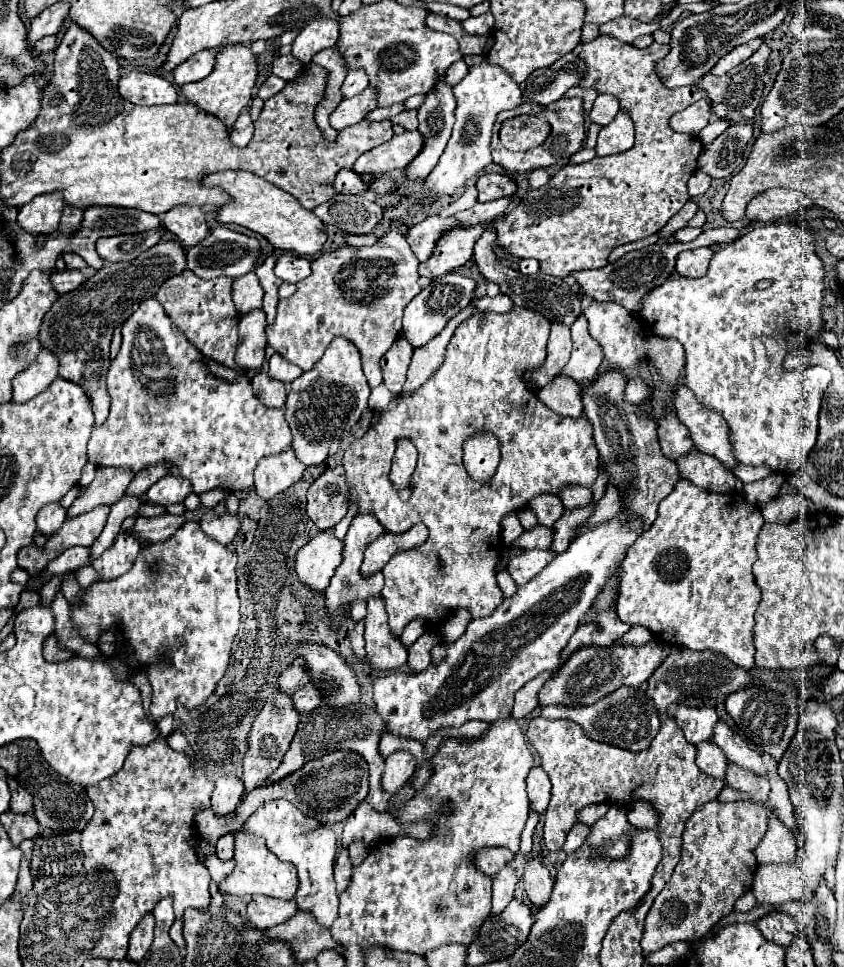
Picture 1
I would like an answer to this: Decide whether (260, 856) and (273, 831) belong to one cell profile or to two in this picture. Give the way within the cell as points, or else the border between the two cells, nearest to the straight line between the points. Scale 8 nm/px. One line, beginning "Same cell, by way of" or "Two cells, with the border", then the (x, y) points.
Two cells, with the border (240, 831), (246, 835), (264, 840), (266, 847), (278, 859), (295, 865), (299, 879), (295, 900)

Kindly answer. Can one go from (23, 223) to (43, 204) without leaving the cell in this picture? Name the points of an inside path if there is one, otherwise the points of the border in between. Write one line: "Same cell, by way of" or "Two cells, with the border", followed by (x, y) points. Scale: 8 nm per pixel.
Same cell, by way of (30, 220), (33, 211)

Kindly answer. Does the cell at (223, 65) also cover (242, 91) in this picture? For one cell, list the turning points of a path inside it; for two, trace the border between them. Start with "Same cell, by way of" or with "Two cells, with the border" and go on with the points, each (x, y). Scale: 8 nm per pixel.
Same cell, by way of (230, 80)

